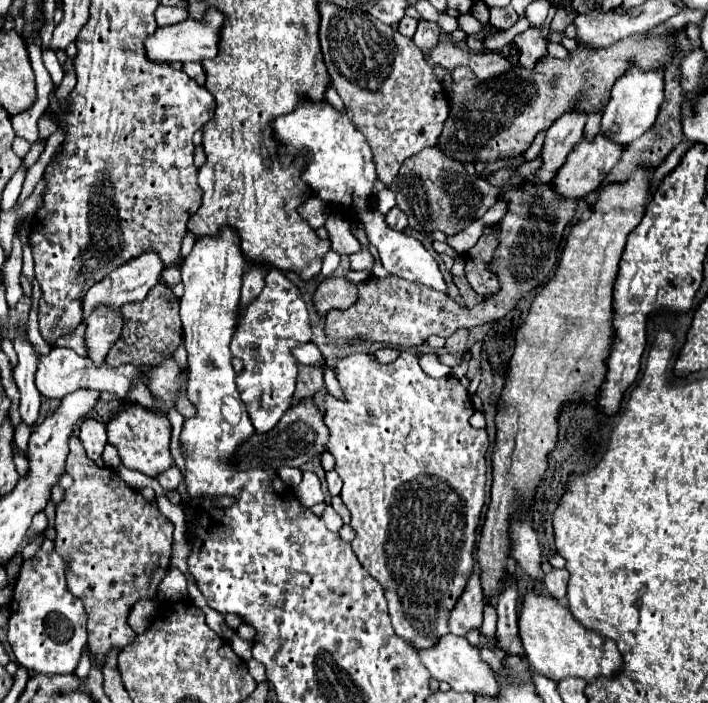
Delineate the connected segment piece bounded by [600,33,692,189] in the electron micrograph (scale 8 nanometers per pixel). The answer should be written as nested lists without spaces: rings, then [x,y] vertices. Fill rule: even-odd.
[[[678,33],[678,35],[676,35],[676,53],[674,53],[672,65],[670,65],[670,67],[666,69],[666,73],[664,73],[664,103],[660,105],[658,119],[656,119],[654,127],[648,131],[648,135],[642,135],[642,139],[632,141],[632,143],[624,149],[622,159],[620,159],[620,161],[614,165],[614,169],[604,177],[600,189],[602,189],[604,185],[610,185],[610,183],[624,183],[624,181],[628,181],[630,175],[634,173],[634,169],[638,169],[638,167],[646,167],[646,169],[658,167],[658,165],[666,159],[666,155],[682,141],[682,123],[680,123],[682,111],[680,111],[680,107],[682,107],[682,101],[684,101],[684,91],[682,91],[682,87],[680,87],[680,83],[678,83],[678,63],[680,63],[682,57],[686,57],[686,53],[690,53],[690,51],[692,51],[690,39],[688,39],[684,33]]]

